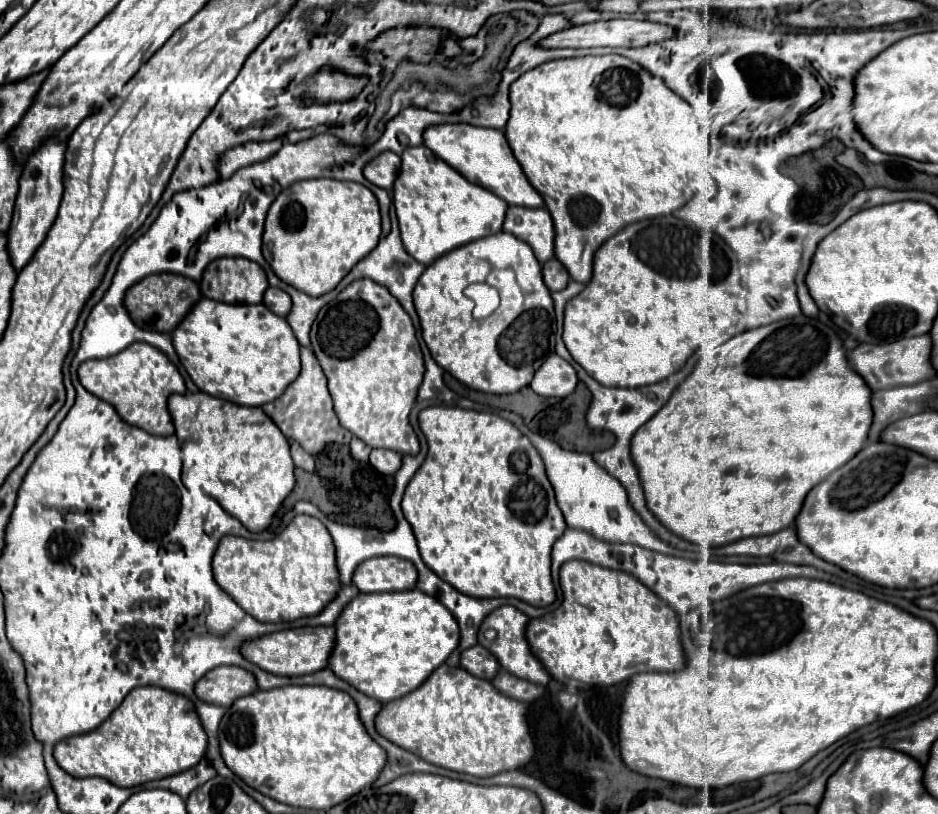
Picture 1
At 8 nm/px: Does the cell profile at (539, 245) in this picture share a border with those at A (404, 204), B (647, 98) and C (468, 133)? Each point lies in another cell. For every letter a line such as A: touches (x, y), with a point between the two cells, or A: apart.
A: touches (504, 217)
B: touches (554, 229)
C: touches (527, 206)

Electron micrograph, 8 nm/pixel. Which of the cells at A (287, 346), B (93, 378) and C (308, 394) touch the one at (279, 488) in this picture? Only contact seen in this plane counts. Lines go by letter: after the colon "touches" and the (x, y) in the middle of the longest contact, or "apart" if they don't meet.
A: touches (222, 398)
B: touches (168, 409)
C: touches (274, 422)

